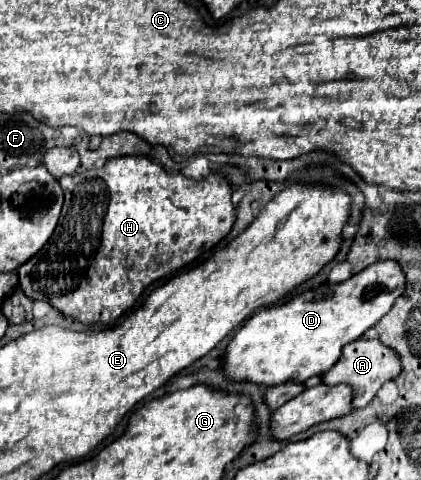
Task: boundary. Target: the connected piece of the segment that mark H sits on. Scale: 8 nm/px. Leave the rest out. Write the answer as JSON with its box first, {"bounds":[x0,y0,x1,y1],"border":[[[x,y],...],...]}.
{"bounds":[16,156,236,324],"border":[[[122,156],[122,158],[110,158],[102,170],[86,170],[82,174],[70,174],[60,178],[60,186],[64,190],[64,206],[62,206],[62,214],[58,220],[58,226],[54,230],[54,234],[50,236],[50,240],[46,242],[46,246],[36,252],[28,262],[24,262],[16,272],[20,278],[20,290],[32,298],[32,300],[46,300],[50,302],[58,312],[62,312],[64,316],[74,318],[76,322],[82,324],[112,324],[116,322],[126,310],[130,310],[134,306],[134,302],[138,300],[138,296],[156,280],[160,280],[166,274],[174,274],[176,270],[180,270],[182,266],[190,264],[192,260],[196,260],[202,252],[212,250],[232,228],[234,220],[236,220],[236,212],[234,212],[234,204],[232,204],[232,186],[228,184],[226,178],[222,178],[220,174],[210,174],[206,180],[196,182],[190,180],[182,174],[170,174],[166,172],[162,166],[154,164],[148,158],[142,156]]]}

